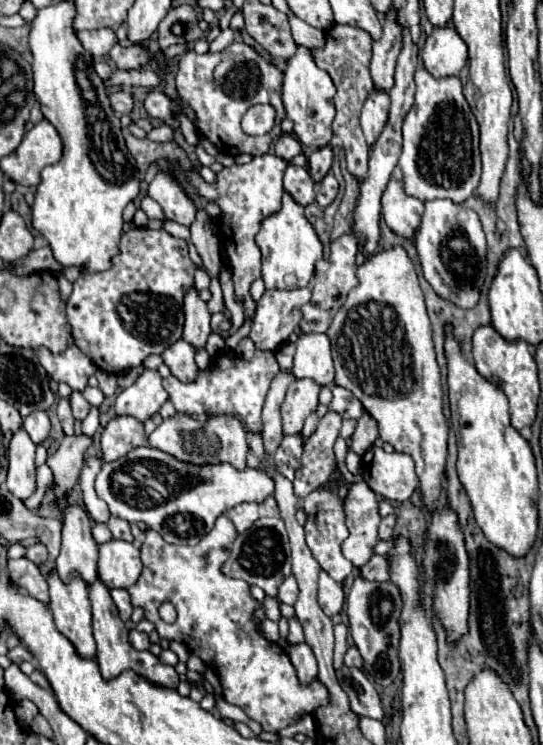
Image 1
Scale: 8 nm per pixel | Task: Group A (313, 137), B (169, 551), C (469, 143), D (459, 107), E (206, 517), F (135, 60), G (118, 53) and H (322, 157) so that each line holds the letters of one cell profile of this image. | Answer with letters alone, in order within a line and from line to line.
A
B
C D
E
F G
H

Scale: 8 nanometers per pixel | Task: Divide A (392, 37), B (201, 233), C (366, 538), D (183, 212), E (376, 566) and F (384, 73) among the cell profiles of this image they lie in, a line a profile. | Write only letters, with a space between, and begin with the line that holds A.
A F
B
C
D
E

